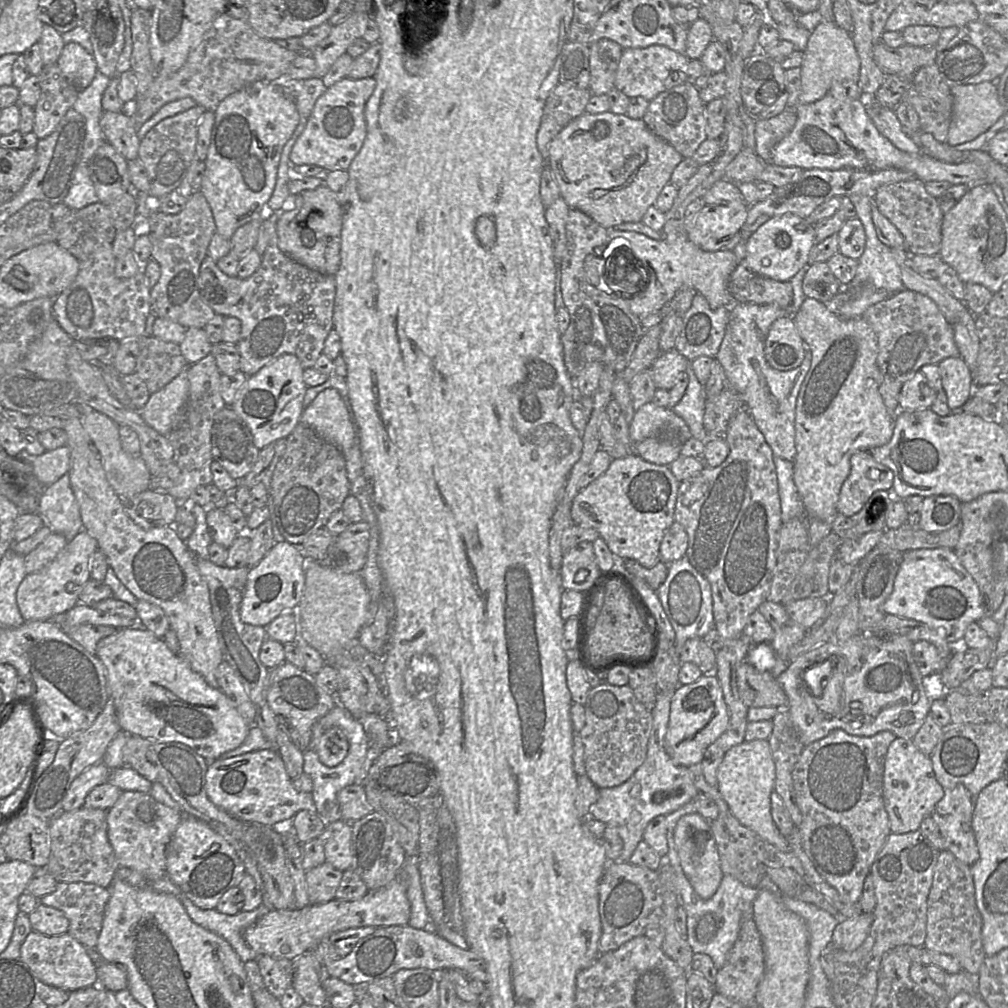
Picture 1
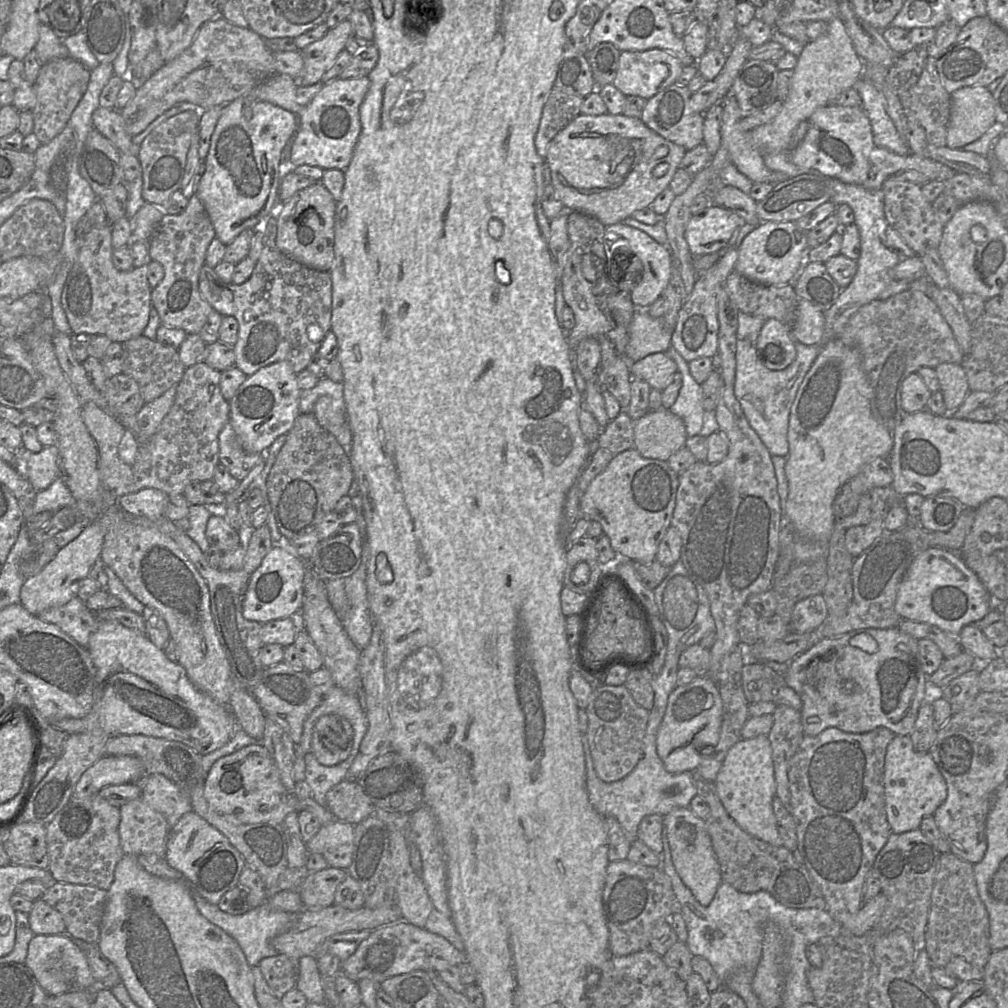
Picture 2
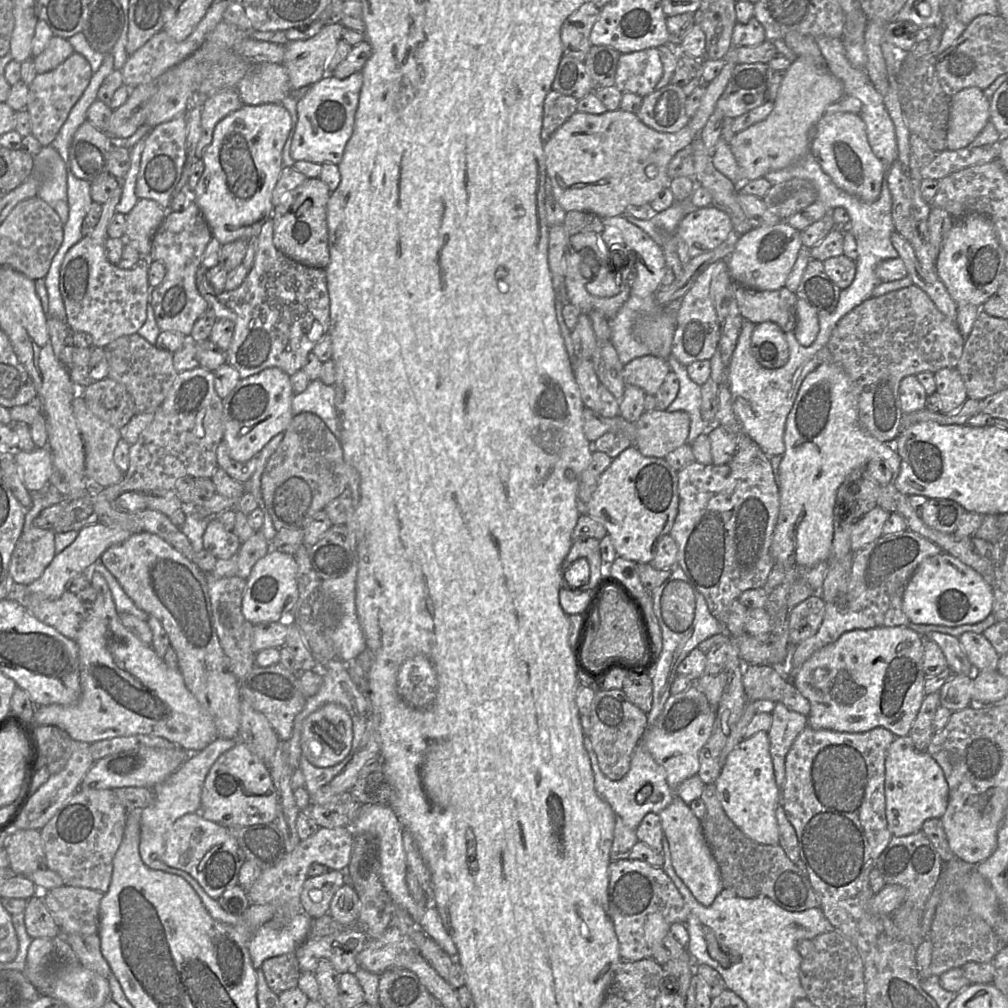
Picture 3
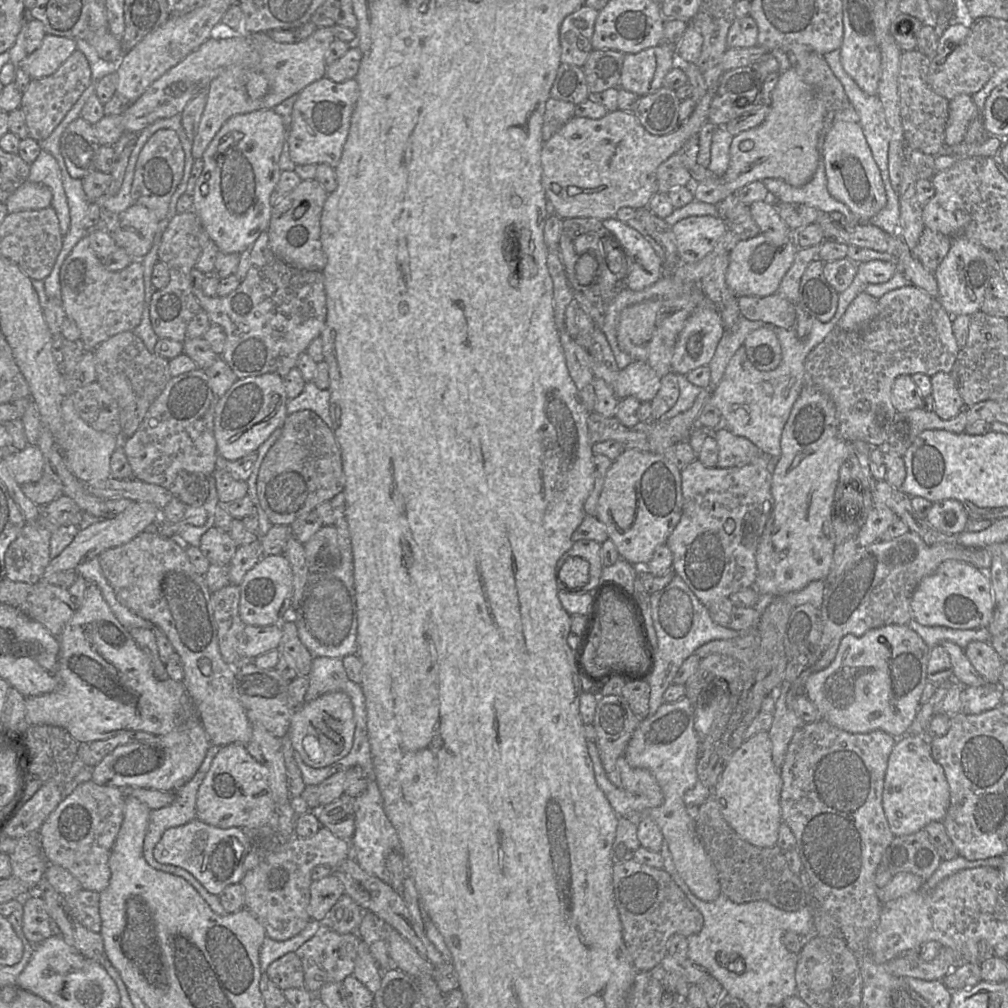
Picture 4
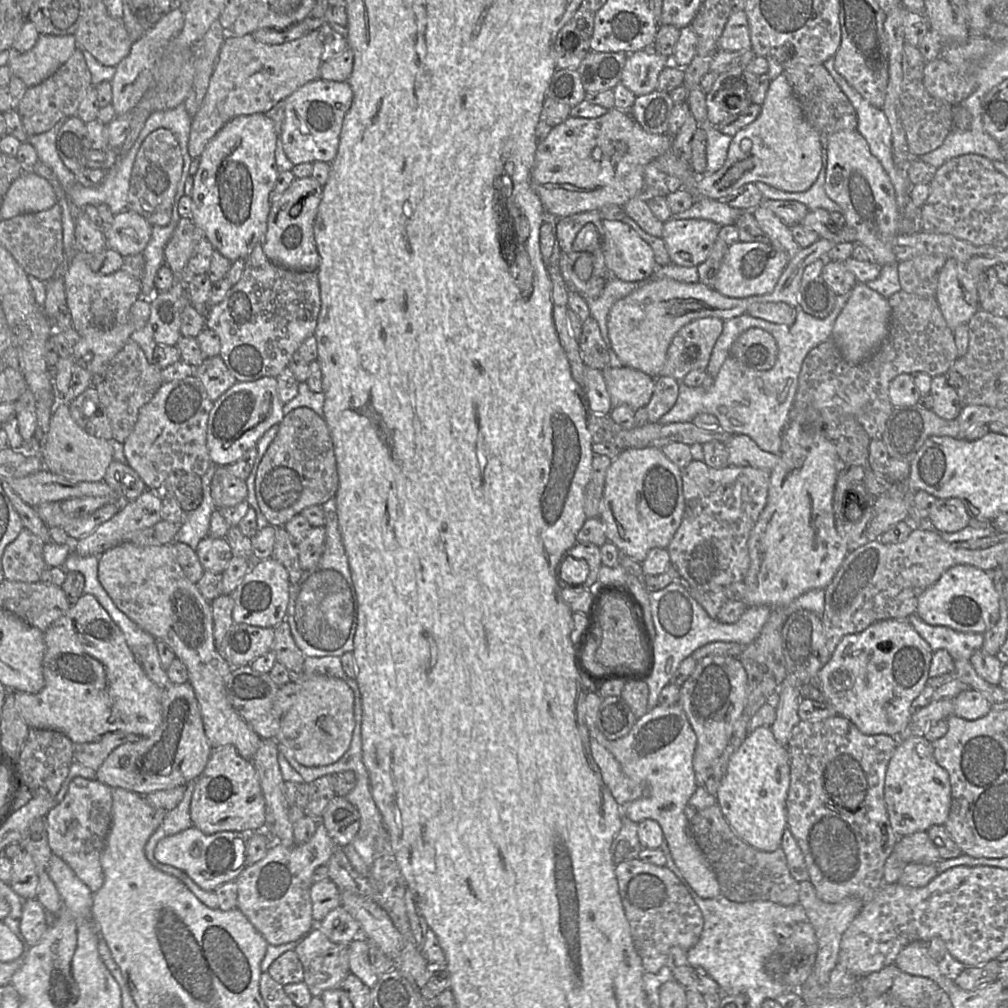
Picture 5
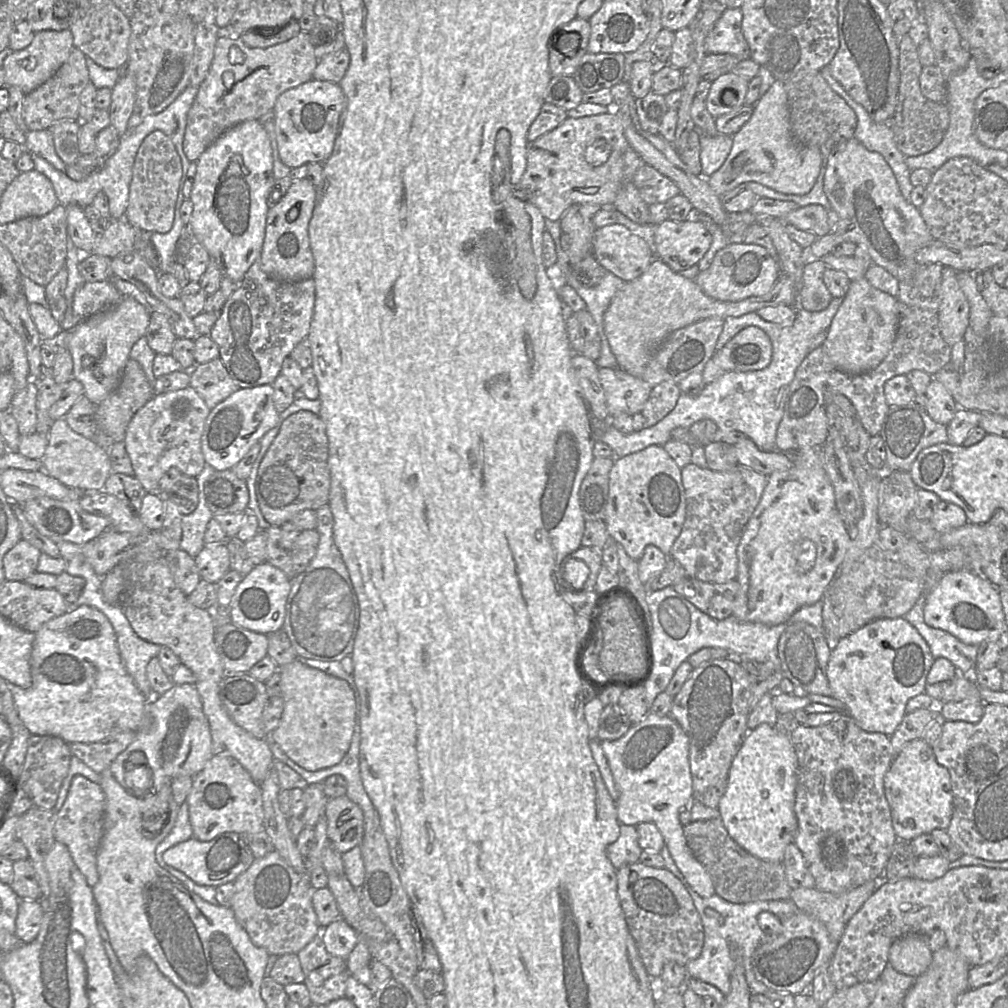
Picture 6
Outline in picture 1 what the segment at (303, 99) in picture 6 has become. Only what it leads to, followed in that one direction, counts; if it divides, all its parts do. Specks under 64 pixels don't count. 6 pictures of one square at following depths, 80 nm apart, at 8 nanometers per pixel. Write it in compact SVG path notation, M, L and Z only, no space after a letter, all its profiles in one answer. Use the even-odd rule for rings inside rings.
M374 77L343 78L316 100L307 124L290 153L291 166L316 165L326 171L347 170L366 137L365 104L376 87Z

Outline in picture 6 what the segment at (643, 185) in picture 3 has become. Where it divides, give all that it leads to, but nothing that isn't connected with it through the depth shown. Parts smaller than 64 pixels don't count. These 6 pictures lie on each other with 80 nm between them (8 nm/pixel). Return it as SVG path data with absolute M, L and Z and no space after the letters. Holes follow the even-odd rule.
M608 107L608 112L584 117L567 117L560 125L528 143L527 165L520 182L512 189L526 190L529 199L543 217L558 221L573 204L593 203L600 206L613 206L620 188L632 181L635 172L645 164L639 154L626 139L623 118L619 109Z

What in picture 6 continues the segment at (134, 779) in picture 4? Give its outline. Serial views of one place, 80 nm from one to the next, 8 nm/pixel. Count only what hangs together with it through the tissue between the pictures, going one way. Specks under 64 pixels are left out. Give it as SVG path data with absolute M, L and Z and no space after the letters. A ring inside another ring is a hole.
M183 683L183 684L173 684L173 686L164 692L163 694L159 696L154 696L152 699L148 700L147 703L147 713L148 713L148 725L145 728L141 728L136 732L134 740L121 752L117 755L115 760L110 764L109 770L113 774L116 781L123 787L127 788L126 782L125 782L125 767L130 761L134 765L144 765L146 764L150 769L150 788L155 787L155 791L157 792L158 789L164 785L167 780L171 780L172 778L178 777L178 776L191 776L194 778L208 763L208 761L213 756L213 750L212 750L212 738L211 738L211 732L210 732L210 726L209 722L207 720L206 715L203 712L203 704L201 697L199 695L199 692L195 685L190 683Z

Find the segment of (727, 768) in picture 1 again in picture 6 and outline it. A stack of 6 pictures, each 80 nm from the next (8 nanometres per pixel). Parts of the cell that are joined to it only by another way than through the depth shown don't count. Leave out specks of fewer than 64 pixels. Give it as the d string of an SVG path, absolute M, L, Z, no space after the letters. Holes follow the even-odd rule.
M762 723L750 730L733 759L726 790L717 808L730 837L740 847L759 859L782 862L785 849L794 841L798 826L794 812L796 783L797 756L789 734L767 723Z

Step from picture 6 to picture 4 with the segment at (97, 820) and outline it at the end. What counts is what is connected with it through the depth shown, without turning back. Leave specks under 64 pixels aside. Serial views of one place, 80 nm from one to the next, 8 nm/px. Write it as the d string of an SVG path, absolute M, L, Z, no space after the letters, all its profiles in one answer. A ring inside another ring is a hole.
M93 781L79 784L44 821L39 838L49 864L68 870L83 889L101 893L111 878L109 858L124 818L124 790L100 786Z

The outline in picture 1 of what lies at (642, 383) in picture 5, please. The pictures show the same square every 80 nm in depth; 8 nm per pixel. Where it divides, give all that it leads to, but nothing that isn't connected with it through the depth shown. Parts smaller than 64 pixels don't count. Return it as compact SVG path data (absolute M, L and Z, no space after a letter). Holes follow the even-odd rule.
M676 349L660 353L650 367L651 376L657 389L670 390L678 375L686 371L691 361Z

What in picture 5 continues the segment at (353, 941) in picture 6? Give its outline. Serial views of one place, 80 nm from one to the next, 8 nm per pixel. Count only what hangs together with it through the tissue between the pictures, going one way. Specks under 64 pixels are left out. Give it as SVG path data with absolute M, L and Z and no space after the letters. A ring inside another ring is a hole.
M342 905L328 912L320 923L320 930L330 941L344 945L349 945L361 935L359 923Z

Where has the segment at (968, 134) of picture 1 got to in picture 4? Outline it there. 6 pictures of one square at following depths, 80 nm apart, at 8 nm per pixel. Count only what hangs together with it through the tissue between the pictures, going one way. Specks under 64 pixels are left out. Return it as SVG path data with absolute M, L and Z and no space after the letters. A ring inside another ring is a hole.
M959 94L949 103L949 117L945 128L945 145L953 146L964 141L969 124L981 113L972 96Z

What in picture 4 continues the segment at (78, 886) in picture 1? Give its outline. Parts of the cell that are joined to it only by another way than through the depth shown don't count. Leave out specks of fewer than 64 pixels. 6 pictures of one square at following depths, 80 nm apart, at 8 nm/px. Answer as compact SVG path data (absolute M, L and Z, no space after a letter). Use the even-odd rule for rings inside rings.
M82 889L76 893L66 895L64 897L72 917L74 917L88 930L95 933L100 932L100 893Z

